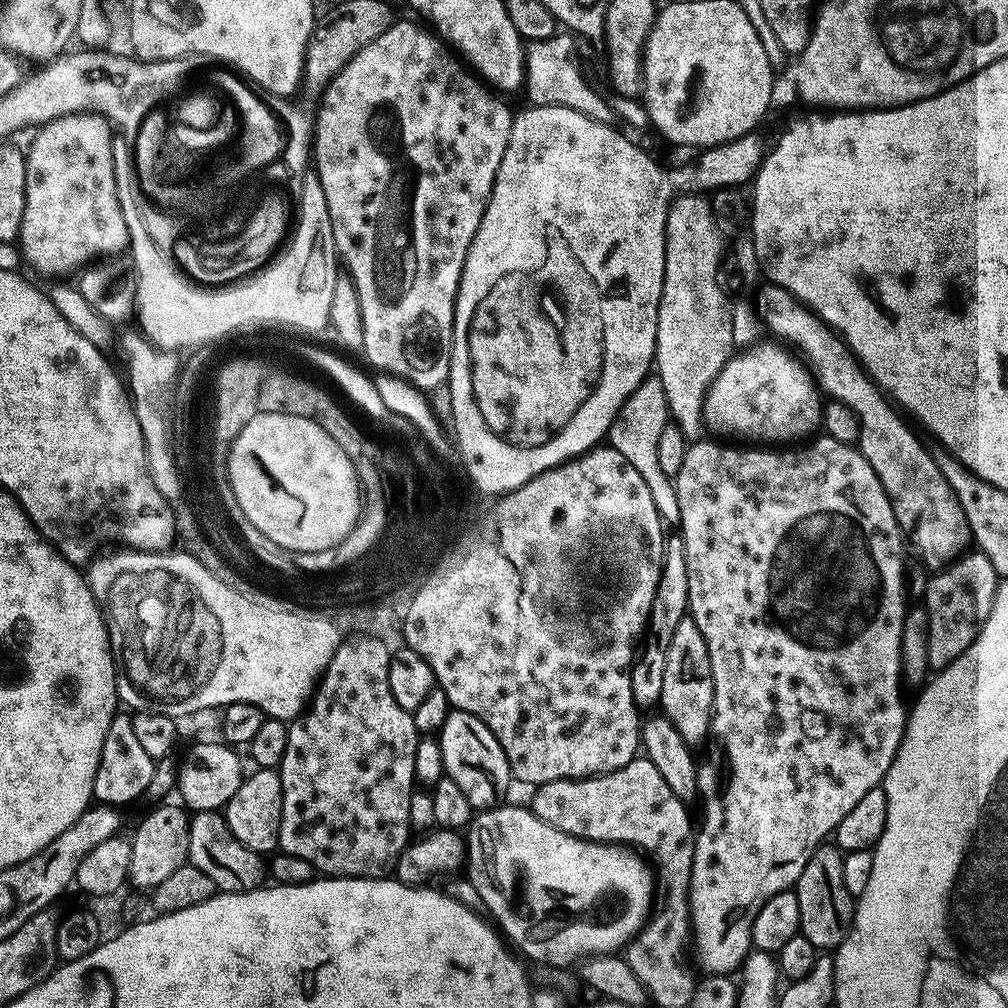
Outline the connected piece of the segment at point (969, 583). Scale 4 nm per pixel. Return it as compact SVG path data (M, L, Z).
M968 550L932 574L922 603L928 610L928 666L939 670L963 656L980 632L982 617L991 609L998 577L990 558L979 550Z

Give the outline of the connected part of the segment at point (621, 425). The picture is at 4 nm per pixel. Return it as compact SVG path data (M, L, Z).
M650 374L638 387L627 397L621 408L619 417L611 425L607 434L609 447L620 454L626 455L630 464L638 470L646 481L651 498L654 499L655 508L661 519L668 525L679 525L680 511L678 510L678 498L675 483L662 473L658 466L658 438L662 436L662 430L669 423L668 403L666 402L665 387L659 376Z

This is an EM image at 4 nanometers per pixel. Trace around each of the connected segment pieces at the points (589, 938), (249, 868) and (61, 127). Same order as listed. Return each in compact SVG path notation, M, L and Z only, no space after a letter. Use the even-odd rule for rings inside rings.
M493 806L477 811L466 828L466 869L468 868L468 880L472 883L473 890L480 895L481 902L488 907L489 913L487 912L487 915L495 921L499 931L521 953L524 951L530 959L537 960L540 964L568 964L574 956L576 956L575 958L582 958L591 954L612 954L617 950L623 949L628 941L644 927L654 908L654 896L652 900L652 876L648 873L647 866L638 857L631 856L628 853L631 851L627 847L610 844L593 844L590 840L579 840L577 836L571 836L554 826L550 826L546 822L542 822L527 807L500 807Z
M220 812L191 813L188 822L188 860L204 874L210 874L220 892L249 892L261 887L266 880L266 864L261 853L242 846Z
M73 114L59 116L59 118L43 125L40 132L32 140L32 145L26 148L26 206L22 214L22 226L18 237L19 247L22 249L22 256L25 261L29 260L40 272L64 272L67 268L72 268L75 264L80 264L83 260L98 252L120 252L129 247L128 227L126 218L122 214L122 206L118 202L118 190L116 189L116 175L114 174L114 160L112 158L112 142L114 133L113 125L104 115L97 114Z

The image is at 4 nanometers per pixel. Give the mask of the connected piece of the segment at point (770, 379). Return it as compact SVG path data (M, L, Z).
M759 343L743 351L742 356L733 355L724 363L724 368L717 374L716 381L708 389L708 397L704 400L704 420L709 433L717 432L712 434L720 438L745 436L748 439L745 441L748 442L796 442L799 441L796 440L799 436L804 436L812 427L817 427L822 411L822 396L811 373L798 360L796 362L792 358L791 351L785 350L779 343L771 343Z

